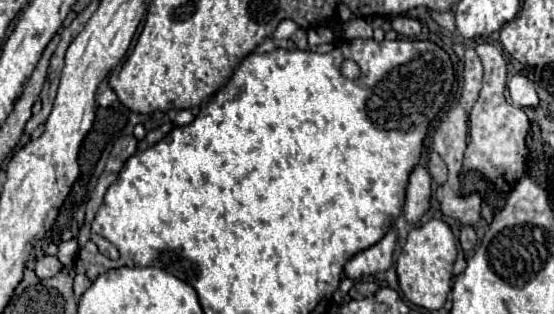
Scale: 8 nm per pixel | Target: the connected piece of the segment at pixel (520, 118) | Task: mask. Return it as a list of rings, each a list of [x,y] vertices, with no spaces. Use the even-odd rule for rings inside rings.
[[[479,44],[475,50],[483,62],[485,74],[483,74],[483,88],[469,116],[469,144],[465,152],[463,170],[479,170],[493,182],[495,178],[503,176],[505,170],[513,168],[521,158],[523,160],[527,158],[525,136],[529,132],[529,120],[523,108],[509,106],[505,100],[507,64],[501,50],[493,44]]]

